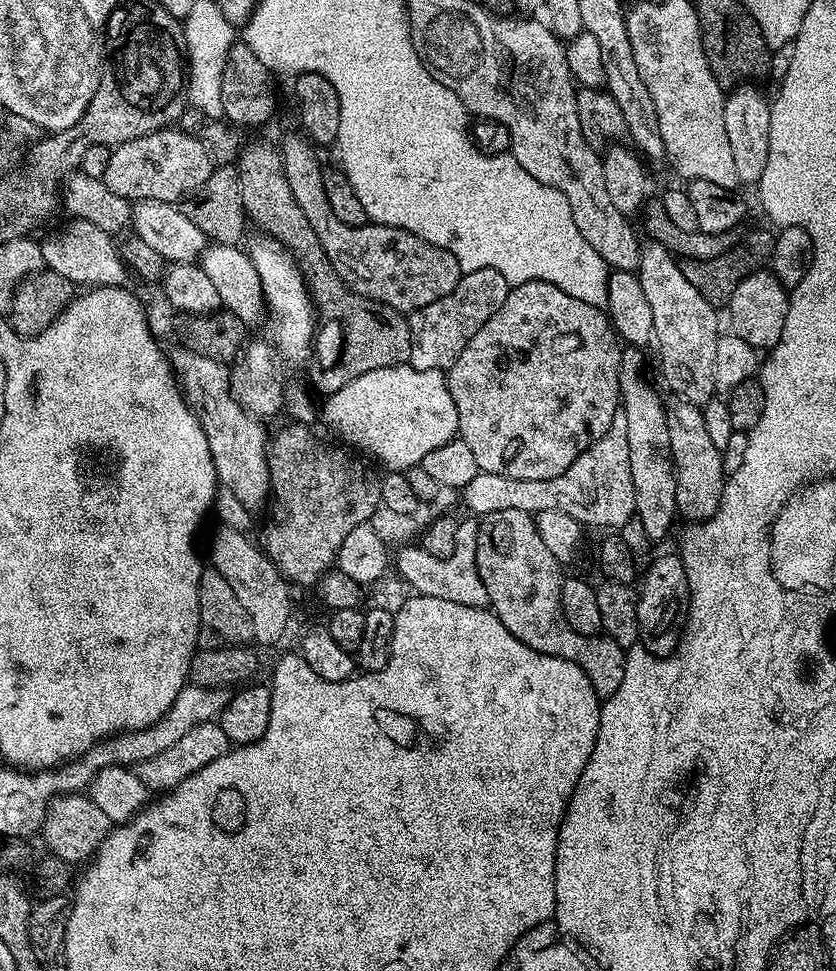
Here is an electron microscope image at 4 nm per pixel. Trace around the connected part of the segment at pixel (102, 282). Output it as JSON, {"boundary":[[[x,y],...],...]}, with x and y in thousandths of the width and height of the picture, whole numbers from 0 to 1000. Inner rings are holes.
{"boundary":[[[85,226],[69,239],[50,247],[54,275],[93,295],[145,296],[152,291],[153,275],[145,267],[142,254],[133,240],[102,227]],[[100,292],[100,294],[96,294]]]}

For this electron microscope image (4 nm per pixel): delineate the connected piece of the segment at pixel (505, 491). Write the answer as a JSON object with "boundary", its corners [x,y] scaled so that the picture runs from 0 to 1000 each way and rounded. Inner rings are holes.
{"boundary":[[[739,422],[734,426],[734,435],[730,435],[730,443],[725,443],[725,447],[720,447],[720,451],[712,453],[700,465],[691,468],[691,472],[687,472],[687,476],[677,480],[667,492],[605,492],[600,488],[574,485],[567,496],[553,504],[553,511],[556,521],[565,526],[561,528],[574,533],[600,525],[624,525],[638,529],[648,525],[672,525],[705,545],[739,546],[761,530],[749,430]]]}

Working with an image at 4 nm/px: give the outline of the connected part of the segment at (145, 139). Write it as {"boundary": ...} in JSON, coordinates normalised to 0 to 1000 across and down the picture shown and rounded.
{"boundary":[[[214,131],[191,132],[188,136],[146,146],[134,152],[132,168],[127,171],[124,191],[136,200],[157,206],[188,206],[211,210],[230,201],[251,183],[256,172],[250,149],[233,144],[225,136],[214,136]]]}

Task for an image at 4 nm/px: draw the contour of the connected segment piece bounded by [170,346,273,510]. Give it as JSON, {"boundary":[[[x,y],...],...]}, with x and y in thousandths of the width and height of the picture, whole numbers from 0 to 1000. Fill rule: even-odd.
{"boundary":[[[211,356],[203,363],[203,374],[220,413],[227,417],[246,447],[262,497],[274,503],[285,512],[285,517],[299,525],[307,525],[316,518],[319,520],[327,501],[316,441],[311,438],[315,436],[278,407],[274,380],[264,372],[246,369],[219,356]]]}

